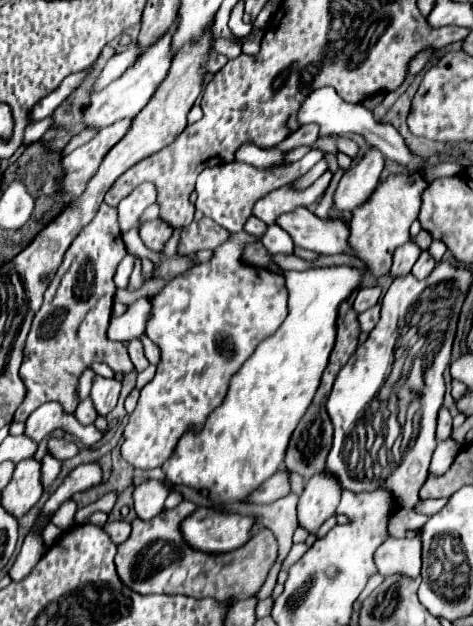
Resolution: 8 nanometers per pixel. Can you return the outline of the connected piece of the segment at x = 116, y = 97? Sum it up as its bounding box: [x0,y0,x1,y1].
[84,18,178,128]

